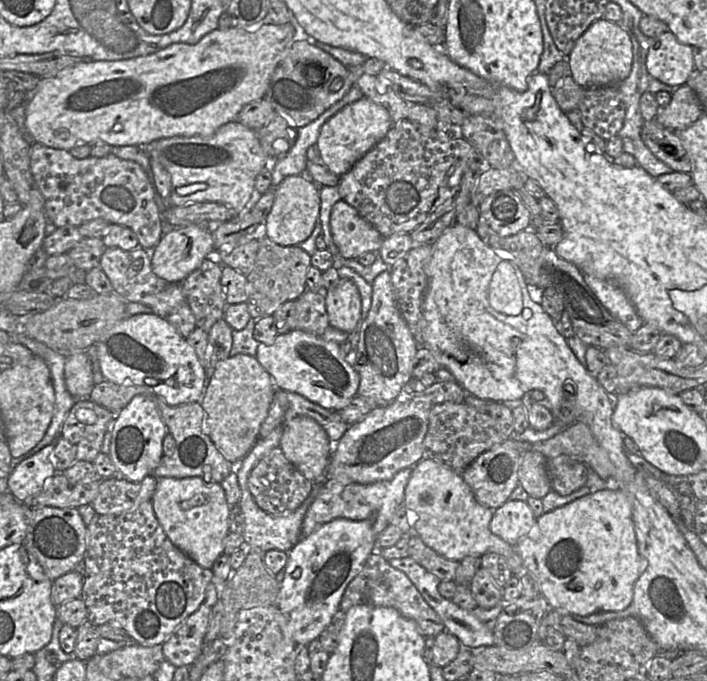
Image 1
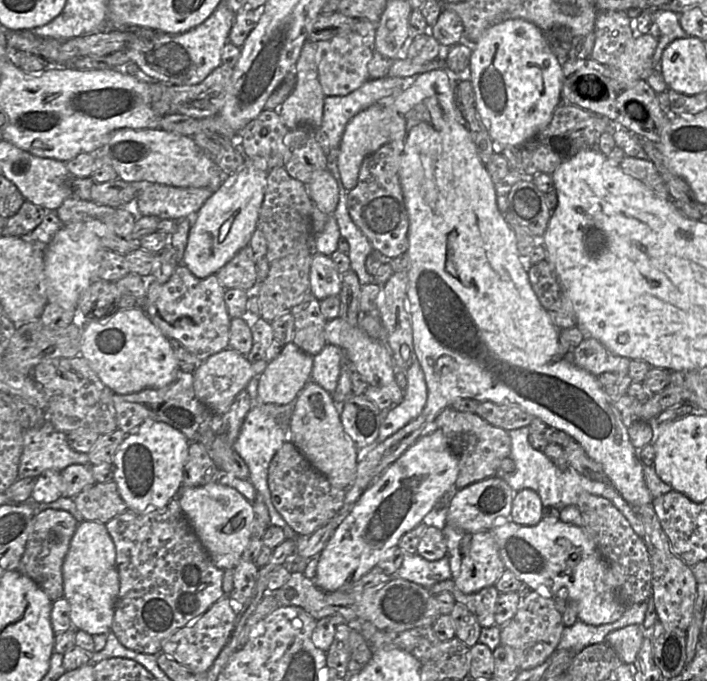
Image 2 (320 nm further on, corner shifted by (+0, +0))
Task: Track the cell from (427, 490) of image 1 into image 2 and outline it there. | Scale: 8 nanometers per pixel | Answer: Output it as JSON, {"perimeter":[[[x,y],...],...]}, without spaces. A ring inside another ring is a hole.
{"perimeter":[[[445,524],[442,532],[446,539],[451,578],[456,587],[465,594],[472,594],[495,586],[506,568],[491,530],[470,533]]]}

